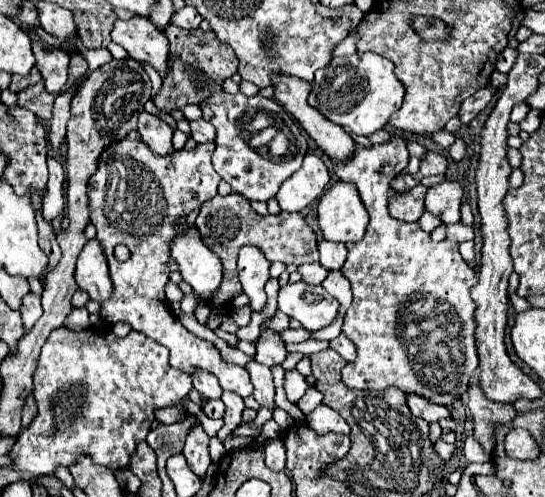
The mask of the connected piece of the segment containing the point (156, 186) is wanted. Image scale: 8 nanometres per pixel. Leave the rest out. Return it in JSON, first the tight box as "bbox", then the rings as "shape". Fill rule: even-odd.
{"bbox":[89,131,253,397],"shape":[[[133,131],[133,135],[127,135],[121,143],[115,143],[113,147],[109,147],[109,151],[105,151],[105,155],[101,155],[101,165],[97,169],[97,175],[93,175],[93,183],[89,183],[91,223],[97,227],[97,239],[101,241],[103,251],[107,255],[109,275],[113,281],[111,297],[101,301],[101,317],[111,325],[125,321],[135,331],[141,331],[149,339],[167,347],[171,351],[169,363],[175,369],[191,375],[197,367],[201,367],[201,369],[213,373],[219,379],[219,385],[223,389],[233,391],[241,397],[249,397],[249,395],[253,395],[253,385],[251,385],[247,369],[233,365],[233,363],[225,363],[213,343],[203,341],[203,339],[195,337],[193,333],[189,333],[177,321],[177,317],[169,311],[165,291],[163,291],[165,283],[169,281],[169,273],[177,269],[173,259],[169,259],[169,239],[173,239],[173,219],[177,219],[177,215],[189,215],[195,207],[201,207],[207,199],[217,195],[217,185],[219,185],[221,177],[217,175],[217,171],[211,165],[213,147],[215,147],[215,143],[207,141],[207,143],[197,145],[191,151],[173,151],[173,155],[159,159],[157,155],[153,155],[153,151],[145,149],[145,143],[141,143],[141,139],[137,139],[137,131]],[[115,245],[127,245],[127,249],[131,251],[131,257],[123,263],[117,261],[113,255]]]}

